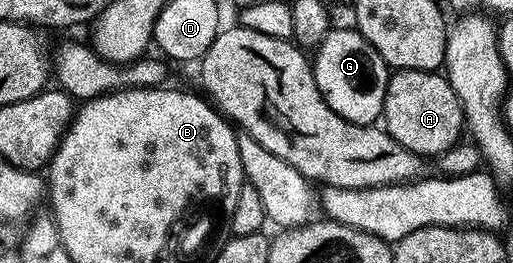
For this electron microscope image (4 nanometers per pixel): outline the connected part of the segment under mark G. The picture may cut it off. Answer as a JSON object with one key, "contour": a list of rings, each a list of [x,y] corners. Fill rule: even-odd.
{"contour":[[[345,27],[338,31],[337,28],[330,29],[322,43],[315,48],[311,62],[315,85],[319,85],[323,101],[327,101],[327,105],[331,105],[339,117],[364,127],[376,124],[382,118],[391,68],[360,31],[348,31]]]}

